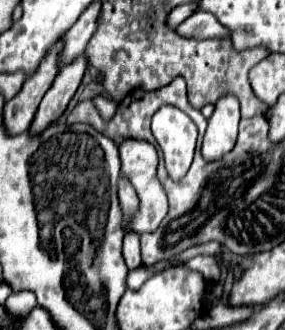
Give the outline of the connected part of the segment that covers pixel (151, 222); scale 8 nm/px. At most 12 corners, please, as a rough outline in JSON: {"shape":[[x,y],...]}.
{"shape":[[143,139],[119,143],[121,173],[141,207],[129,229],[155,231],[167,215],[157,151]]}

